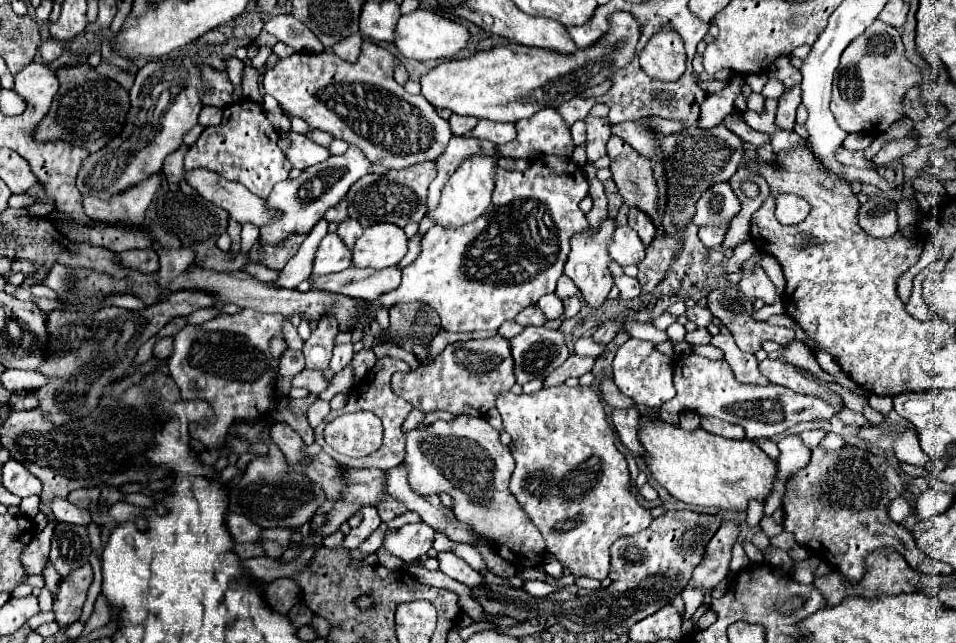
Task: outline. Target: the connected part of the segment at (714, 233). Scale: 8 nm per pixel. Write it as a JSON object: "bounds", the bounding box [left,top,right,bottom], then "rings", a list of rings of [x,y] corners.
{"bounds":[699,230,723,248],"rings":[[[699,230],[699,238],[703,242],[705,248],[715,248],[715,246],[721,246],[723,242],[723,230]]]}

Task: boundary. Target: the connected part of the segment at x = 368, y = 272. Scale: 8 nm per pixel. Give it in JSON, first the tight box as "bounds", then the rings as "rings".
{"bounds":[309,266,401,300],"rings":[[[399,266],[371,270],[371,268],[347,268],[337,274],[327,276],[311,276],[309,278],[313,288],[327,290],[333,294],[343,294],[355,300],[375,300],[379,294],[395,290],[401,282]]]}

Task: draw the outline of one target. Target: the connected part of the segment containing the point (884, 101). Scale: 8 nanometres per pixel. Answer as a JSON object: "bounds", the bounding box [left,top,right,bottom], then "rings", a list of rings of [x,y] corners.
{"bounds":[831,20,921,132],"rings":[[[875,20],[859,38],[851,40],[841,54],[841,64],[833,82],[831,112],[837,124],[847,132],[885,132],[895,120],[905,116],[901,100],[907,88],[921,84],[921,80],[921,70],[903,58],[899,32],[893,26]]]}

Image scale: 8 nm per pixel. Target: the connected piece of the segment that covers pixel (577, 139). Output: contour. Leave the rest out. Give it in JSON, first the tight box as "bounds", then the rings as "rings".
{"bounds":[570,120,586,146],"rings":[[[584,120],[575,122],[570,127],[570,132],[575,146],[579,146],[586,142],[586,126]]]}

